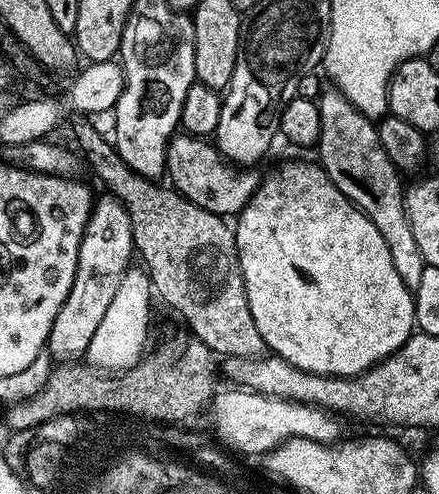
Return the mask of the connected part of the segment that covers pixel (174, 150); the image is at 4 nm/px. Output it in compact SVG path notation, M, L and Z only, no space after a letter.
M175 134L166 150L169 186L179 191L188 201L200 205L200 209L208 209L223 217L237 216L244 209L244 205L248 205L260 182L260 175L256 172L254 169L239 170L222 156L222 152L213 142L197 135Z

